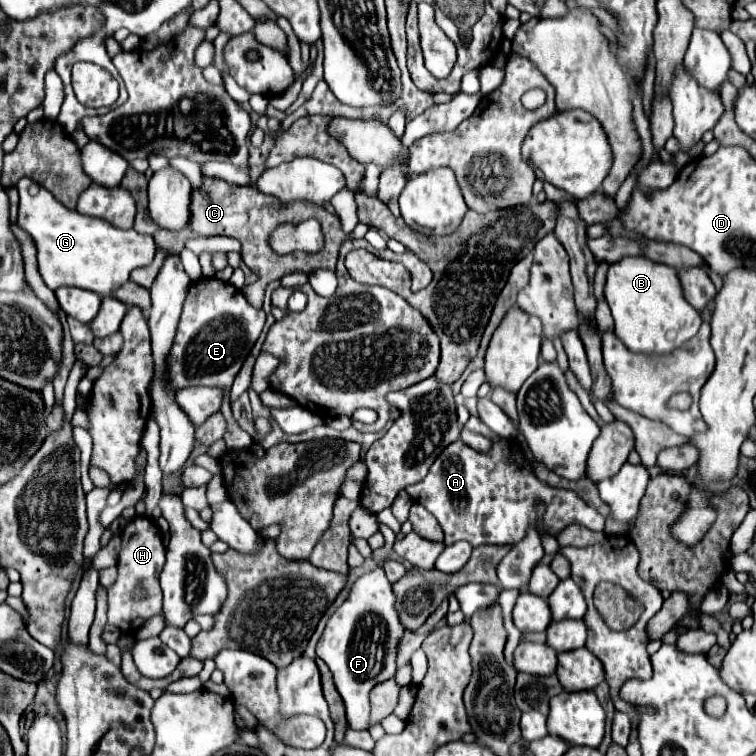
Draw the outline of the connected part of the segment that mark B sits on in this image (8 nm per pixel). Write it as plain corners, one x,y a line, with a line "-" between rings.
626,256
610,264
604,296
610,304
618,338
632,350
644,354
668,354
696,336
702,318
684,300
678,272
644,256

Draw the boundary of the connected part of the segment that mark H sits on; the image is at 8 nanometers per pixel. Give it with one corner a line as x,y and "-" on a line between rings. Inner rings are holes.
136,516
122,532
122,550
118,556
118,580
108,590
108,622
120,628
122,632
138,630
148,618
160,614
162,592
160,592
160,568
164,566
166,548
162,544
160,528
154,520
146,516
-
142,588
144,598
136,600
134,590

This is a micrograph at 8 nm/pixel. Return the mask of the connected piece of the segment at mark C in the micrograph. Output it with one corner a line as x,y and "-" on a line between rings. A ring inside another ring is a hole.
204,178
202,190
192,194
190,228
200,236
222,234
222,236
232,236
242,242
242,260
258,276
256,284
242,290
254,308
262,308
266,284
272,280
280,280
284,274
290,274
290,272
310,274
314,270
318,270
320,266
326,270
336,270
336,258
338,258
340,244
344,240
352,238
352,234
342,232
340,220
334,214
330,214
326,208
324,208
324,212
320,212
320,208
312,208
312,204
280,204
280,200
276,200
276,196
266,196
256,186
232,186
222,180
210,180
210,178
-
302,218
320,220
326,242
332,242
332,248
324,248
318,254
286,254
286,256
276,254
268,246
268,240
266,240
268,234
282,222
298,222

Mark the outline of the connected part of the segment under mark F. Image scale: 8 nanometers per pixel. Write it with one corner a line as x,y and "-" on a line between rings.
382,566
358,578
346,602
332,614
324,634
316,646
316,656
322,658
334,674
334,684
346,704
346,718
352,730
366,730
370,720
370,690
396,674
396,646
404,634
404,626
394,610
392,586

